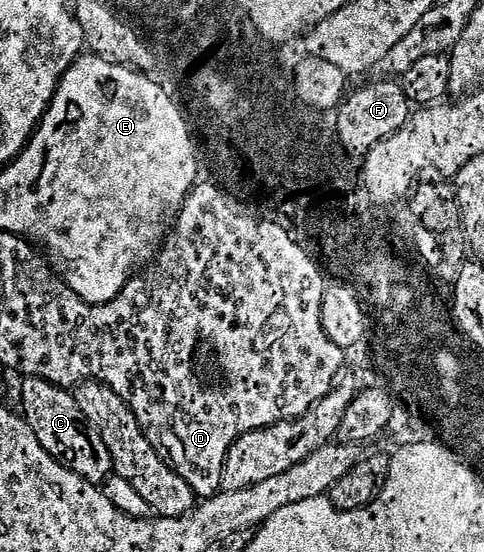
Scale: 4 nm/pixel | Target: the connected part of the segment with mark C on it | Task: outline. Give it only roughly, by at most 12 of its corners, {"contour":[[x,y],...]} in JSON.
{"contour":[[21,383],[20,413],[49,455],[88,482],[111,452],[76,397]]}

